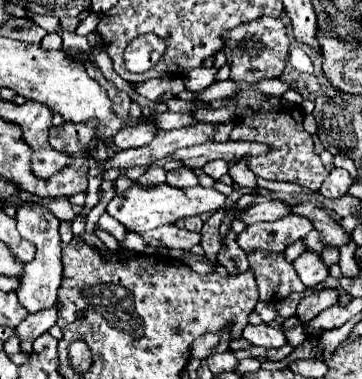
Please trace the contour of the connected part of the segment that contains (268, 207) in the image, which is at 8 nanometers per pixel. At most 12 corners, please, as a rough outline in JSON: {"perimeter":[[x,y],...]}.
{"perimeter":[[274,198],[246,208],[240,220],[246,224],[284,218],[288,202]]}

